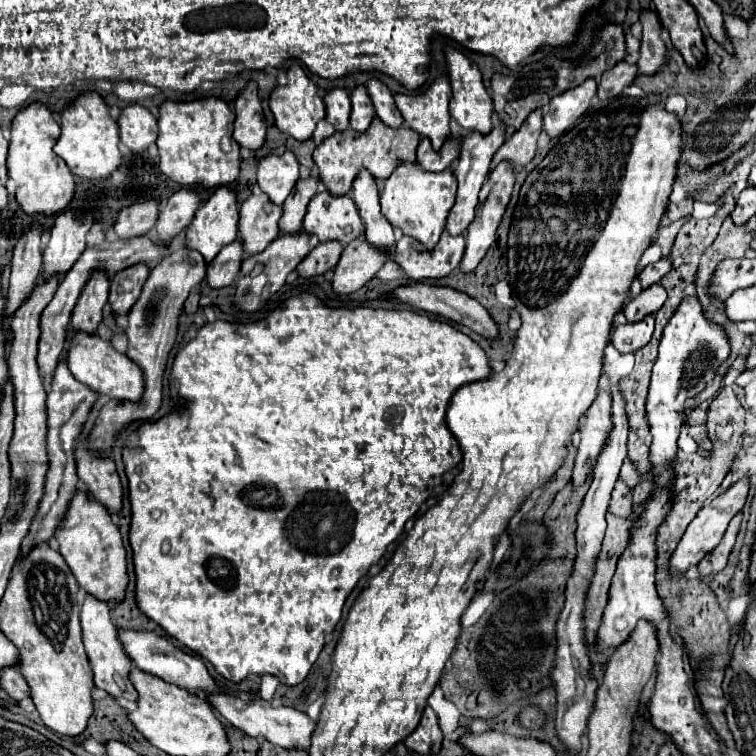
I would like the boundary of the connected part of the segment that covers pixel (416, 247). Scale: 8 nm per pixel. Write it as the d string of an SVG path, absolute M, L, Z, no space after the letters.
M447 230L441 234L437 248L425 250L423 244L411 236L403 236L393 250L393 260L405 270L413 280L423 278L441 278L453 272L461 264L465 252L465 236L451 236Z

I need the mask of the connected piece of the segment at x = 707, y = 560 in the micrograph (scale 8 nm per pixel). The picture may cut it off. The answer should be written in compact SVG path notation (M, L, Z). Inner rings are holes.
M737 512L737 514L733 516L733 520L729 522L729 528L727 528L727 532L723 534L719 546L717 546L715 550L711 550L709 554L705 554L705 558L699 562L699 572L701 572L701 574L721 572L721 570L727 566L727 558L729 558L729 552L733 550L737 532L739 532L739 528L741 528L741 520L743 520L743 512Z

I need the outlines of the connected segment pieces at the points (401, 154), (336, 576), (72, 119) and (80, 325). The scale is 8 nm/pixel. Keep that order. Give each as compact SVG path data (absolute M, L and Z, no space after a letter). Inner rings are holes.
M375 116L371 126L365 132L357 132L357 130L349 128L345 132L335 132L333 136L325 138L315 148L313 160L317 164L319 178L327 186L327 190L331 190L331 194L341 196L351 190L351 184L361 168L367 168L377 180L385 180L393 172L393 166L397 166L399 160L401 162L413 160L419 140L421 140L421 136L415 130L405 128L405 126L401 126L401 128L385 126L383 120Z
M301 292L297 296L291 296L289 300L285 300L285 306L275 308L267 318L263 318L261 322L249 322L249 324L241 324L241 322L227 322L227 320L217 320L211 324L205 324L197 330L197 336L193 340L189 340L175 356L173 360L173 368L171 368L171 376L169 376L169 388L171 388L171 400L179 406L177 410L165 414L163 418L155 420L155 422L147 422L142 424L138 430L138 440L135 442L127 442L127 446L123 448L123 464L125 464L125 474L129 478L129 502L131 502L131 524L129 524L129 544L133 550L133 566L135 566L135 576L137 576L137 588L135 588L135 602L137 608L151 618L155 624L159 624L171 638L175 638L177 642L181 642L183 646L187 646L189 650L193 650L195 654L199 654L201 658L209 660L213 664L213 668L225 676L231 682L241 682L247 674L273 674L277 676L283 684L287 686L295 686L299 682L305 680L305 676L309 674L311 666L315 664L323 644L325 644L325 636L331 634L341 618L341 610L343 604L347 600L347 596L351 594L351 590L355 588L355 584L359 582L361 576L367 574L371 564L377 564L379 558L385 554L385 548L403 532L405 522L415 516L415 512L419 510L419 506L429 498L429 488L441 484L441 476L457 466L461 462L461 450L459 444L455 440L455 436L449 432L447 424L445 424L445 410L449 404L451 394L467 384L467 382L475 382L475 380L483 380L491 374L489 362L485 352L481 350L481 346L477 342L473 342L467 334L463 334L461 330L453 328L449 322L439 322L439 320L431 320L423 314L411 312L411 310L373 310L373 308L329 308L325 302L321 302L315 294L309 292ZM163 540L169 542L169 552L161 552Z
M83 92L71 100L61 112L61 136L55 144L55 152L65 160L75 176L101 180L107 178L121 164L117 122L109 116L105 100L97 92Z
M103 268L93 270L89 276L85 290L81 292L77 306L71 316L71 328L73 330L85 330L95 332L95 328L101 324L101 310L109 296L109 276Z

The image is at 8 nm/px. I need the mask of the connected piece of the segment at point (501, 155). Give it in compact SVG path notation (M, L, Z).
M539 108L539 110L533 110L529 118L521 124L521 128L515 130L513 136L507 138L507 142L497 150L491 168L495 168L497 162L501 160L509 160L515 166L515 170L529 164L531 158L535 156L537 138L541 130L543 130L543 110Z

